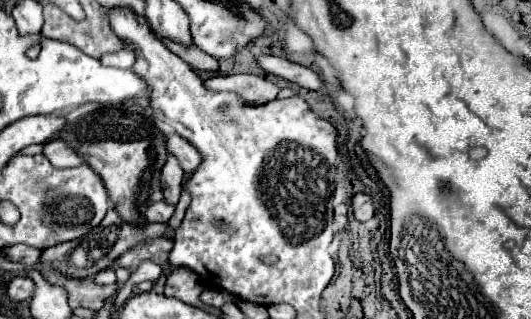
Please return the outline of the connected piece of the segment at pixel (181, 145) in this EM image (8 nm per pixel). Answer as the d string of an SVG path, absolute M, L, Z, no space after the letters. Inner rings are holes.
M169 135L167 137L167 149L171 155L175 155L185 171L185 175L193 175L193 171L201 165L201 153L183 137Z

